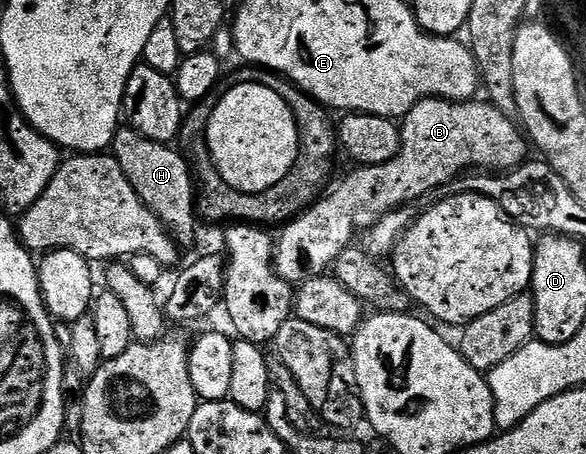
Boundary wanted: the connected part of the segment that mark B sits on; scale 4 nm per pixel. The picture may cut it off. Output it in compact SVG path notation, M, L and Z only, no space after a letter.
M422 98L401 119L401 148L393 160L355 168L280 229L283 231L279 238L277 234L273 246L273 261L279 277L292 284L302 284L308 278L326 275L334 267L337 256L356 241L355 233L366 231L381 216L410 207L410 202L425 197L438 186L446 187L464 172L514 170L528 161L529 142L516 119L492 106L490 101L479 101Z

